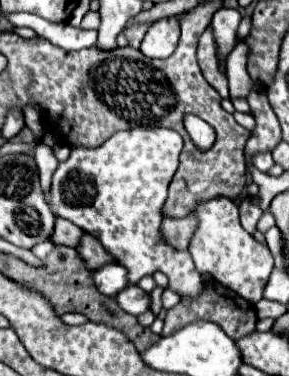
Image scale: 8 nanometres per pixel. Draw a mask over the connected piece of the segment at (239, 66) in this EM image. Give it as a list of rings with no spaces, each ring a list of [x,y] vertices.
[[[238,42],[234,52],[228,56],[228,82],[230,82],[230,96],[248,96],[252,88],[252,80],[246,72],[246,58],[248,58],[248,46],[244,42]]]

